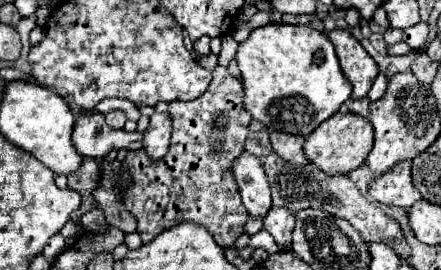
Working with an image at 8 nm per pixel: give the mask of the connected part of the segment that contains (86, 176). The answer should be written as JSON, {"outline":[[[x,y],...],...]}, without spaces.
{"outline":[[[83,158],[79,172],[73,172],[69,176],[69,188],[81,194],[81,206],[71,214],[69,220],[79,221],[85,212],[97,208],[97,202],[93,198],[93,190],[97,188],[97,184],[99,184],[99,162],[95,158]]]}

